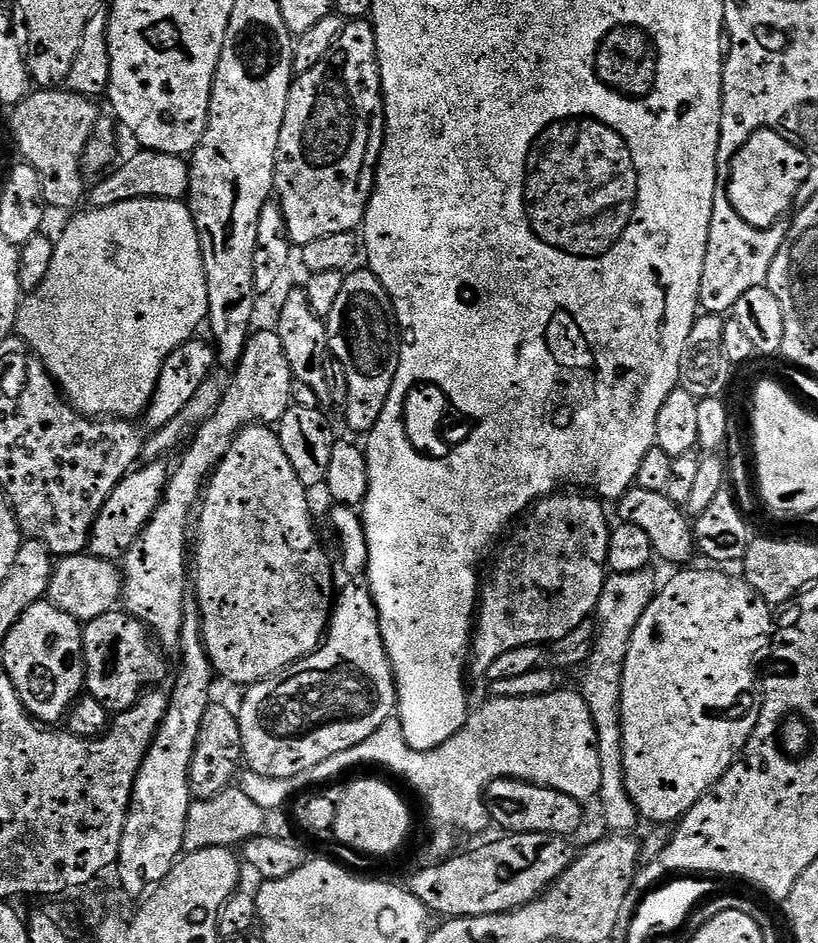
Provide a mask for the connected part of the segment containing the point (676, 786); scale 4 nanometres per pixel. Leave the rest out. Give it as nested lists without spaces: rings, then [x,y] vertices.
[[[680,570],[676,577],[665,586],[664,589],[661,587],[659,591],[653,595],[652,600],[648,604],[648,609],[642,614],[642,618],[638,622],[638,626],[634,630],[632,640],[628,643],[628,656],[624,659],[624,674],[620,682],[620,715],[622,717],[622,743],[624,745],[624,775],[627,777],[626,783],[628,786],[628,795],[632,797],[632,803],[636,805],[639,815],[644,816],[648,820],[657,820],[660,824],[668,824],[679,821],[684,815],[694,807],[698,801],[705,796],[708,791],[714,785],[716,785],[725,774],[727,774],[729,768],[736,763],[738,757],[743,753],[744,747],[748,744],[748,740],[752,737],[752,731],[756,729],[756,723],[760,717],[760,709],[762,707],[761,693],[756,693],[756,659],[760,656],[760,651],[768,644],[768,635],[772,632],[772,612],[773,609],[770,607],[767,600],[764,597],[756,593],[755,588],[748,583],[747,579],[741,578],[740,580],[736,576],[731,576],[728,572],[684,572],[688,570]]]

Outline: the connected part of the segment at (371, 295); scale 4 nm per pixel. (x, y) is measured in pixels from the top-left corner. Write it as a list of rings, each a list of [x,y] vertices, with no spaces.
[[[349,271],[345,275],[342,294],[338,294],[338,302],[334,302],[326,317],[328,348],[332,351],[329,353],[343,368],[354,368],[356,374],[362,376],[376,378],[388,372],[397,375],[402,333],[400,325],[396,323],[396,307],[373,272],[356,271]]]

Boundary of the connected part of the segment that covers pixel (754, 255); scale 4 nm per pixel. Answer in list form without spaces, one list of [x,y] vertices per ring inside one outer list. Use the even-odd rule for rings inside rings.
[[[717,201],[712,215],[712,239],[708,246],[708,254],[704,263],[702,276],[702,304],[709,313],[724,314],[735,309],[736,304],[754,286],[767,281],[768,268],[775,258],[776,252],[768,245],[768,240],[776,244],[780,236],[769,231],[761,224],[754,224],[748,220],[734,202]]]

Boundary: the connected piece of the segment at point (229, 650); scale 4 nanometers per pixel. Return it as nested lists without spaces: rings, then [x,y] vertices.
[[[250,424],[248,427],[243,428],[241,432],[237,432],[236,436],[232,440],[230,450],[220,460],[220,465],[216,468],[215,472],[210,477],[210,483],[207,485],[206,491],[202,496],[202,507],[199,509],[200,512],[200,533],[196,536],[196,544],[194,540],[194,576],[200,579],[200,582],[195,584],[194,592],[200,595],[200,605],[198,605],[198,611],[202,617],[202,623],[204,626],[204,643],[208,645],[208,656],[212,659],[213,669],[217,673],[220,672],[228,680],[233,680],[236,684],[244,684],[243,686],[251,686],[257,684],[259,680],[265,680],[271,676],[276,675],[278,672],[283,672],[284,669],[288,668],[293,664],[294,661],[300,660],[304,656],[310,655],[314,649],[320,647],[330,623],[330,617],[334,611],[334,596],[332,600],[332,568],[328,565],[328,556],[319,548],[320,536],[316,533],[316,524],[312,521],[312,508],[308,505],[308,496],[310,496],[309,489],[304,487],[302,481],[298,478],[298,474],[294,470],[294,466],[290,464],[290,458],[286,456],[286,450],[282,448],[282,442],[280,441],[279,435],[271,427],[262,424]]]

